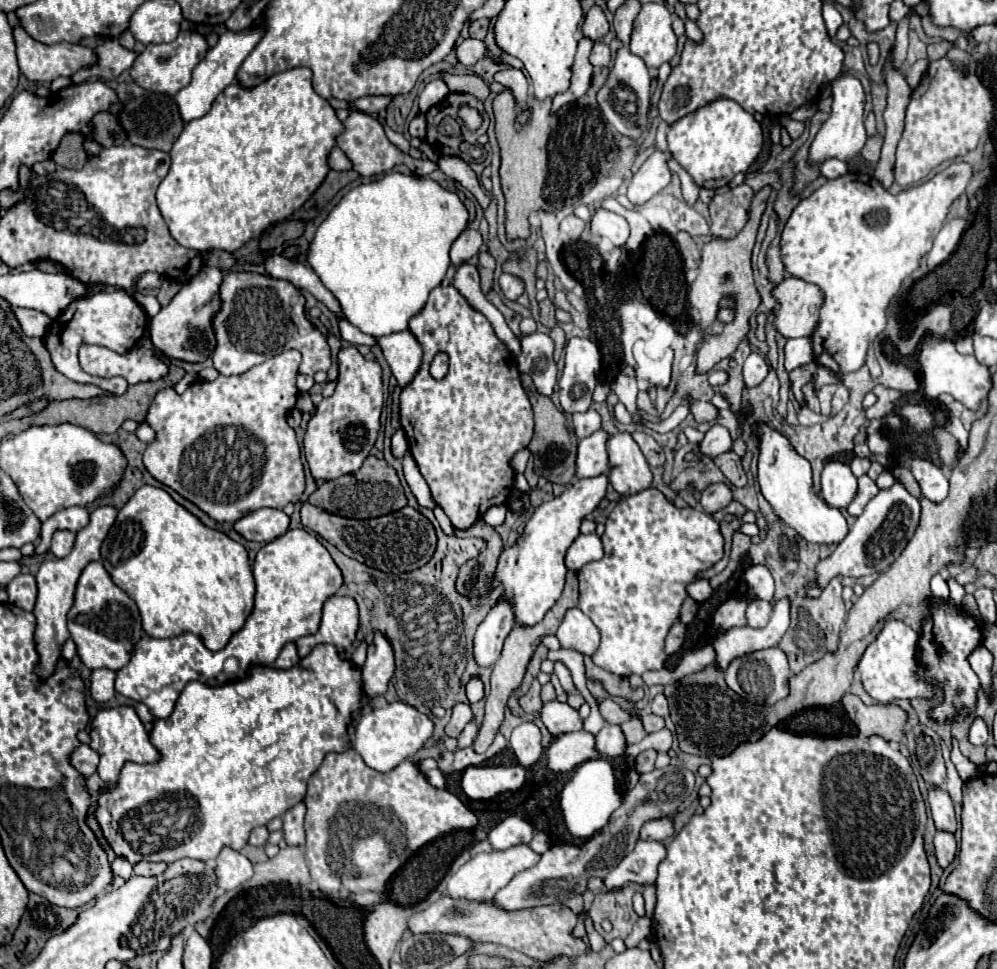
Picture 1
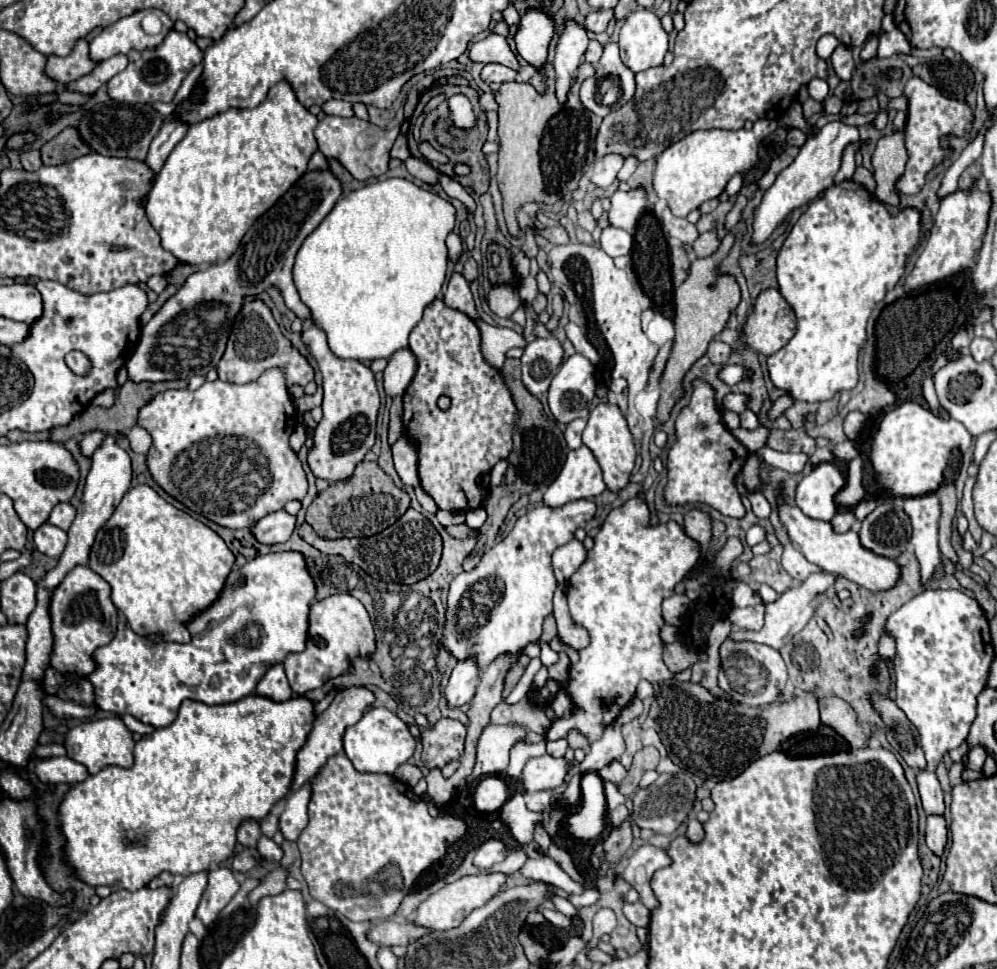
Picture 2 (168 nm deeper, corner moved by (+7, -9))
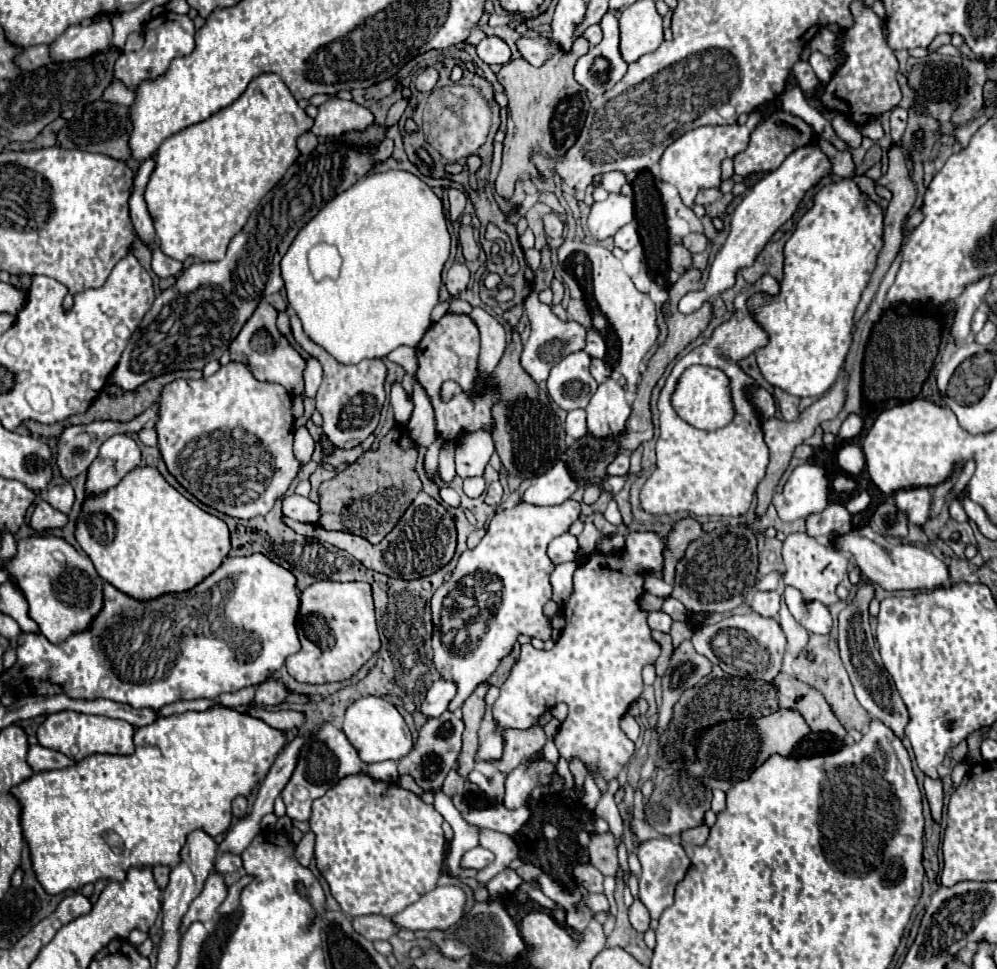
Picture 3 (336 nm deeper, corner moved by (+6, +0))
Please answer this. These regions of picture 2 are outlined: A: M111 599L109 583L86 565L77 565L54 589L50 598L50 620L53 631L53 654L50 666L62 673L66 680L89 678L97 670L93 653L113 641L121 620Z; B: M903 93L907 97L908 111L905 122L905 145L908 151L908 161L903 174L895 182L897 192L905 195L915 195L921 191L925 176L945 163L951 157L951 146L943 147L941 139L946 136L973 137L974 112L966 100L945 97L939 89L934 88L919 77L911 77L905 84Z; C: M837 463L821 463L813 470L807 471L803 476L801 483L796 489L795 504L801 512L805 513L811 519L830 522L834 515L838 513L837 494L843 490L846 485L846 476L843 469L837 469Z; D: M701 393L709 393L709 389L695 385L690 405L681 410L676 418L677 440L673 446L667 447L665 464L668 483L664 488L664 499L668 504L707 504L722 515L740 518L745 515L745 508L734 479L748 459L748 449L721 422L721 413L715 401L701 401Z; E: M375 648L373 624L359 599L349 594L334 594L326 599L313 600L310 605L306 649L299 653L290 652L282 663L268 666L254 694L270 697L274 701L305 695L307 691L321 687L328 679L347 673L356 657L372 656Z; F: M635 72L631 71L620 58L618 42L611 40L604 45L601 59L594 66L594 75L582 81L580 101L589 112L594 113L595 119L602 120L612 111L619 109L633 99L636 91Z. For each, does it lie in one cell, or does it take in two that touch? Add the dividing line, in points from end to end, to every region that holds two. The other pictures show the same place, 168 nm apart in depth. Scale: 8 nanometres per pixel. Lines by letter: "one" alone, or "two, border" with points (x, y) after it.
A: one
B: one
C: one
D: one
E: two, border (282, 663), (286, 679), (294, 694)
F: one

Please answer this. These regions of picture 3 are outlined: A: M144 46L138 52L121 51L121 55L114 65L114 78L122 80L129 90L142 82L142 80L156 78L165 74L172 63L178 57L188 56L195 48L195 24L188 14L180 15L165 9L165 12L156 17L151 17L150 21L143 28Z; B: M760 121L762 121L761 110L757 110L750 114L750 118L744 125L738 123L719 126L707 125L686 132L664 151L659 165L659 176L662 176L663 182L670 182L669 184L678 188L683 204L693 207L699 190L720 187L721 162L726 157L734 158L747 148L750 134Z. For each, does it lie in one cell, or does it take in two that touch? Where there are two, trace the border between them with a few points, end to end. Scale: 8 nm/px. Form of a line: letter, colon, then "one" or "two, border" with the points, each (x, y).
A: one
B: one

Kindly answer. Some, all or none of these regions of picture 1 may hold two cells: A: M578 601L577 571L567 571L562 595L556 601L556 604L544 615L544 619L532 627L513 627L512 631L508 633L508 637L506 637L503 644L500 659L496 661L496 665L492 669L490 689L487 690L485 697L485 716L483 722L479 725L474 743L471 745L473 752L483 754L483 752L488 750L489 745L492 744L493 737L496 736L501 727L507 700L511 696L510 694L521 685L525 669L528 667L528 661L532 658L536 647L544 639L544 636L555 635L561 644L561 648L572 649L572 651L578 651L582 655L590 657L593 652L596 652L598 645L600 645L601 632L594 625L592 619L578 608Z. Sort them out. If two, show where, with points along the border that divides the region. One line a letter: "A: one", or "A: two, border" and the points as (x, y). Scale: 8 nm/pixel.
A: two, border (577, 607), (571, 607), (563, 615), (554, 632), (555, 634)

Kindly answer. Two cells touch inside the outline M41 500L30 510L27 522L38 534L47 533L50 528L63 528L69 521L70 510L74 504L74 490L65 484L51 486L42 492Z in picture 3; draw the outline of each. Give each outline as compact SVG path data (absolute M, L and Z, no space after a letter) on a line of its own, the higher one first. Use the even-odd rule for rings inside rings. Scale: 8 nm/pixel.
M69 481L57 486L49 485L49 488L42 492L41 497L48 504L51 504L51 506L66 515L72 510L72 504L75 501L74 490Z
M42 498L30 510L27 522L38 534L47 533L50 528L63 528L69 521L69 516L58 511Z

